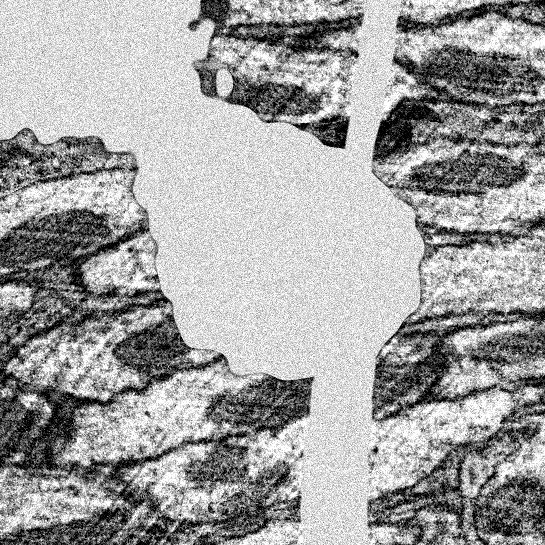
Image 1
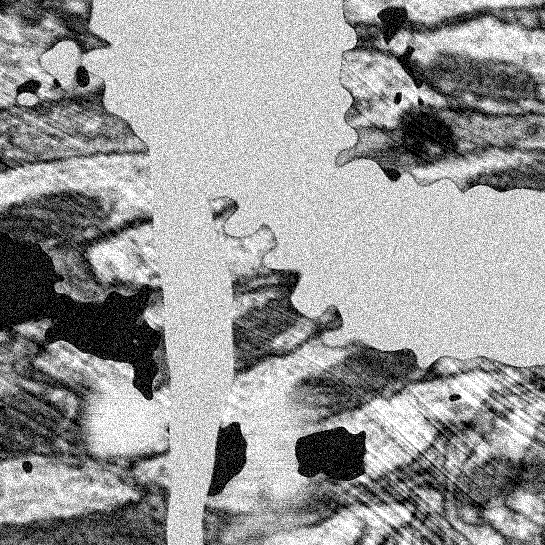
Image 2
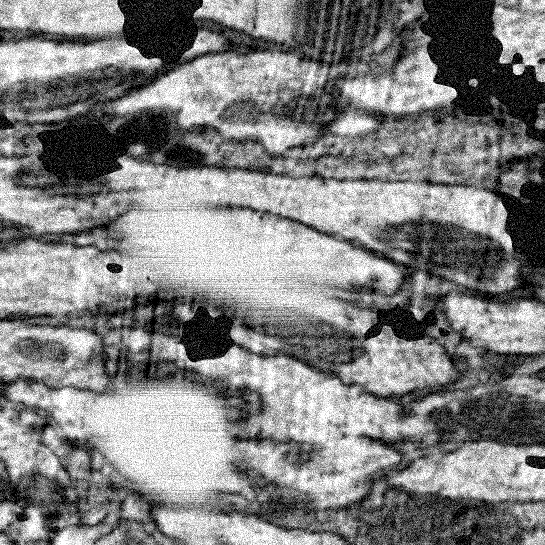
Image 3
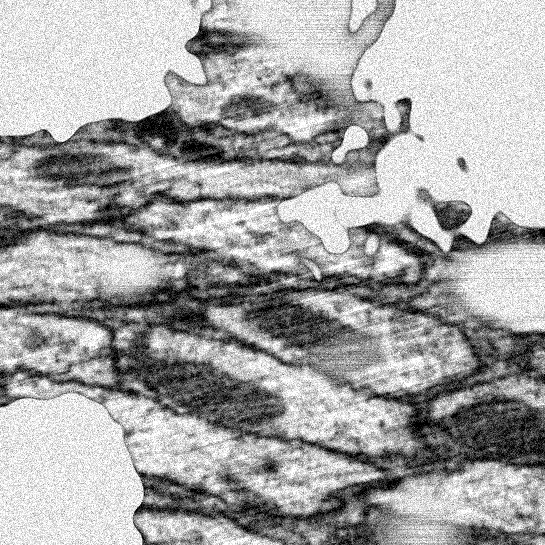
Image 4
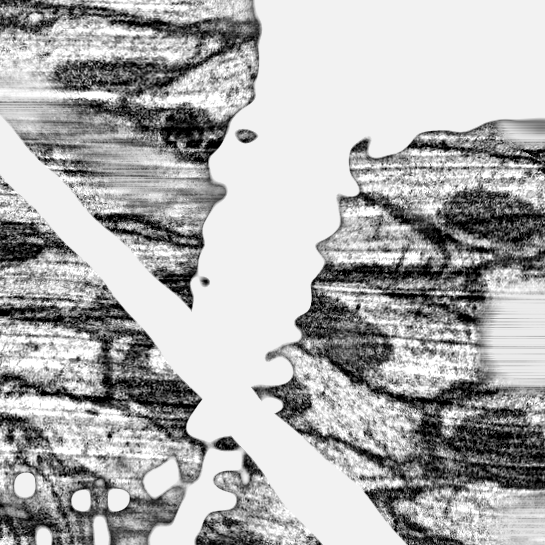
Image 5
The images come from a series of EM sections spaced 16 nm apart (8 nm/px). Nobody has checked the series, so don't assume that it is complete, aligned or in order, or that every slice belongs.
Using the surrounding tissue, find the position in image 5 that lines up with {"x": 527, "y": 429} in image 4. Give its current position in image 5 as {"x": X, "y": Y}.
{"x": 529, "y": 447}

